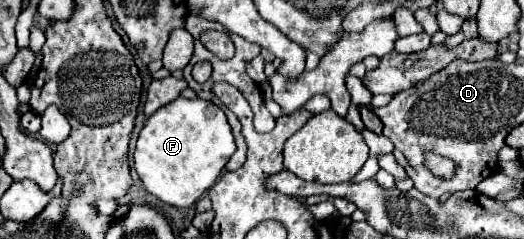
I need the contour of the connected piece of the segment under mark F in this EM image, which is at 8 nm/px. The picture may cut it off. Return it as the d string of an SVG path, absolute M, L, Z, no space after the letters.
M177 97L145 121L133 159L135 171L151 195L173 207L191 207L215 185L233 151L235 139L231 127L217 105Z

